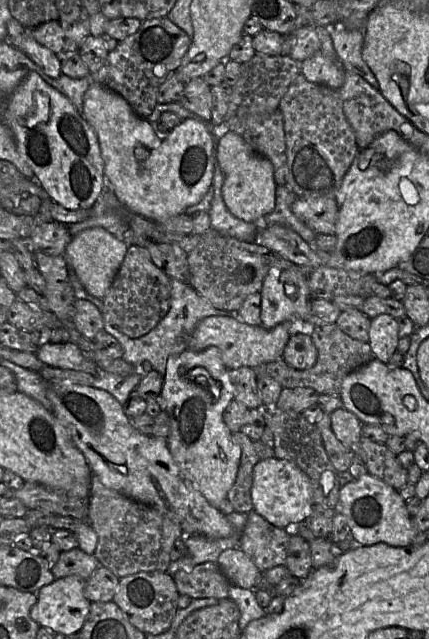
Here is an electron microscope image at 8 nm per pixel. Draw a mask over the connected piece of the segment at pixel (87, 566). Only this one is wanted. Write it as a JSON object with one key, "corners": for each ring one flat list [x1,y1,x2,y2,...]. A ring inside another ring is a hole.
{"corners":[[74,548,60,553,59,559,52,567,51,572,55,579,74,575,86,581,99,566,100,563,94,555]]}

